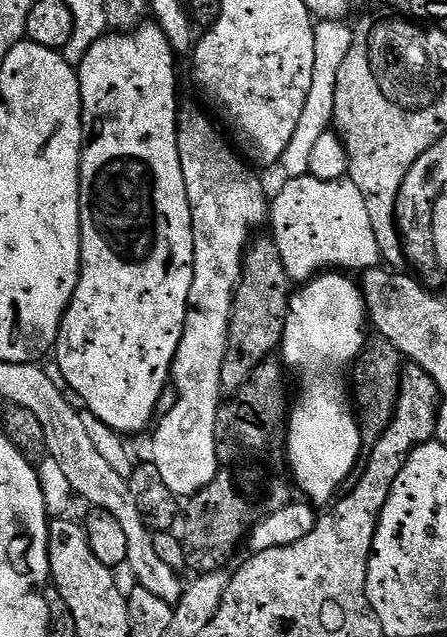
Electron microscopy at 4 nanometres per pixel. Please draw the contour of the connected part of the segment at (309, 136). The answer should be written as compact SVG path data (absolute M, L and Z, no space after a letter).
M346 21L315 22L315 59L313 60L313 88L309 88L309 96L305 102L305 112L301 112L301 120L297 123L297 132L293 132L293 140L289 140L289 148L285 148L281 159L284 175L287 178L306 178L311 172L313 150L317 140L325 136L335 120L333 104L337 100L337 72L341 72L341 64L345 56L349 56L349 48L353 44L354 32Z

